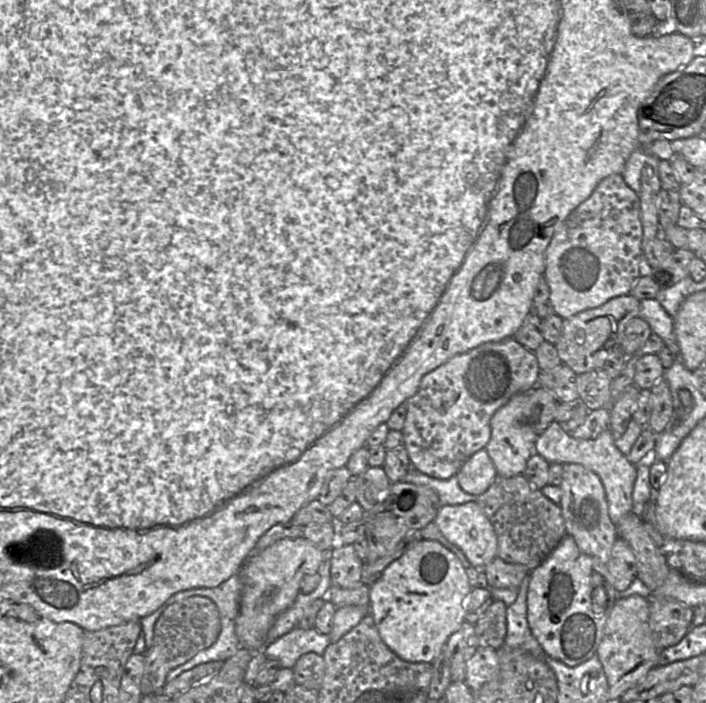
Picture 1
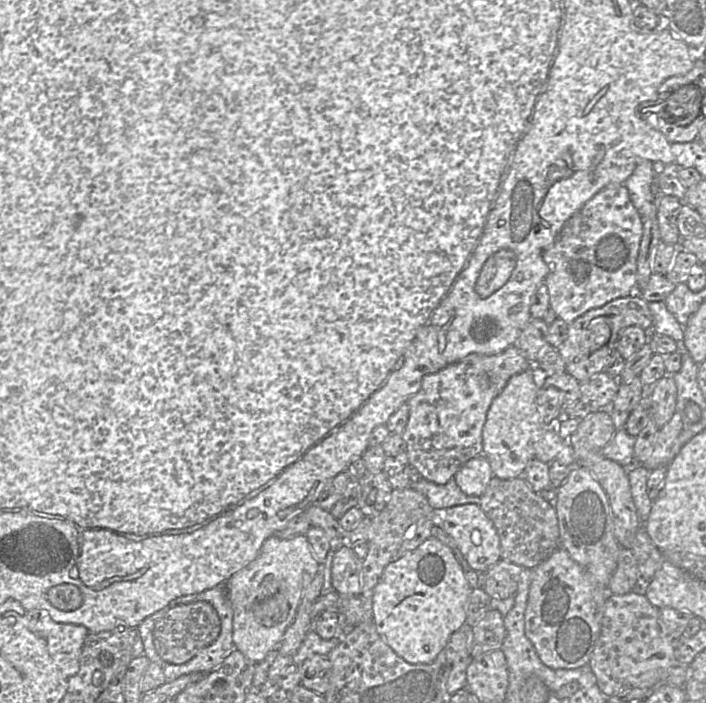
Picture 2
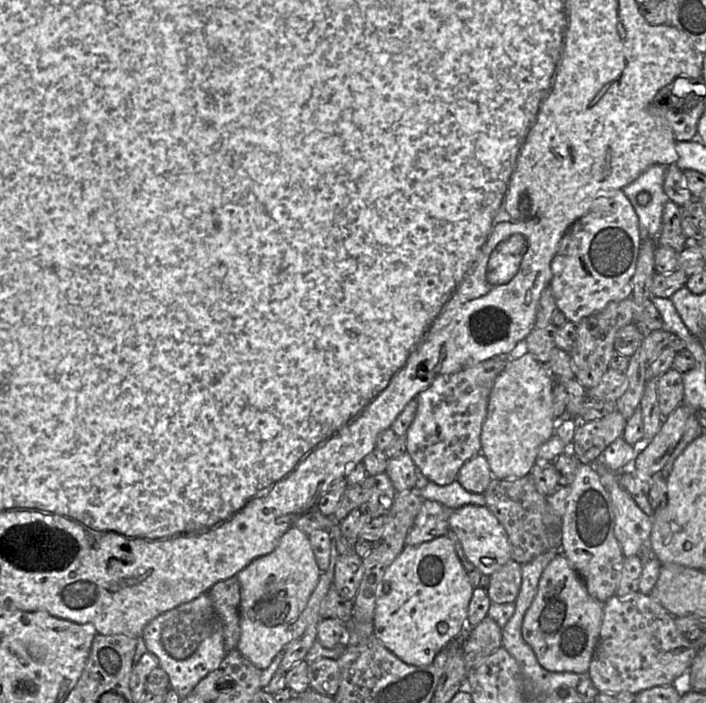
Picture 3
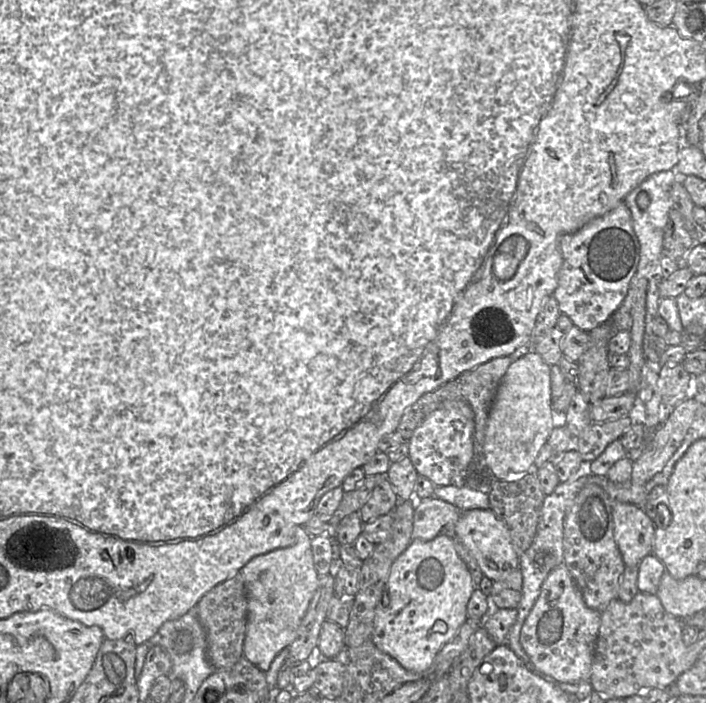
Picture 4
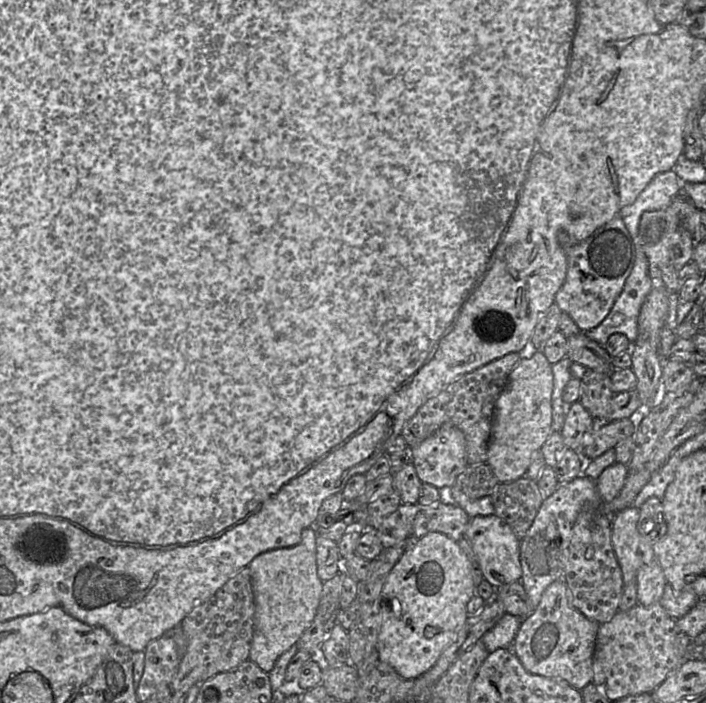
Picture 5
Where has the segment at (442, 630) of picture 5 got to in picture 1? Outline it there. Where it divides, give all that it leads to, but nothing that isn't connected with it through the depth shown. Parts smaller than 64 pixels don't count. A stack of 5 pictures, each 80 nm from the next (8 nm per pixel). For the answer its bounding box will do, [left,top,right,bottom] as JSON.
[369,540,472,663]

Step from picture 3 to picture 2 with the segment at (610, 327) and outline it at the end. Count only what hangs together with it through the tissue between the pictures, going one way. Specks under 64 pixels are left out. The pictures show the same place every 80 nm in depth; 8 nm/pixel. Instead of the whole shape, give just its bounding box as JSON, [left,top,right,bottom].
[558,294,652,383]

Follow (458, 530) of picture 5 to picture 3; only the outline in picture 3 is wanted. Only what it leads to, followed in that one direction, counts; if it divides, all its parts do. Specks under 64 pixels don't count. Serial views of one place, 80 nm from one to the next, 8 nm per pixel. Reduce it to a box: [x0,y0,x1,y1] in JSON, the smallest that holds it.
[406,500,452,545]

